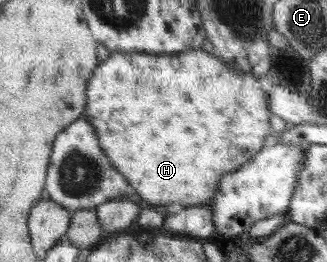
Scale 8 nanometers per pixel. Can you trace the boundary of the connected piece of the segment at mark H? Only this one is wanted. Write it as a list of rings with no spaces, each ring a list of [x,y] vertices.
[[[186,51],[185,55],[111,53],[89,81],[89,107],[83,116],[89,115],[113,166],[128,179],[143,205],[180,203],[188,207],[210,203],[219,190],[220,179],[251,162],[262,150],[265,137],[271,133],[270,93],[259,87],[258,77],[225,65],[205,51]]]

